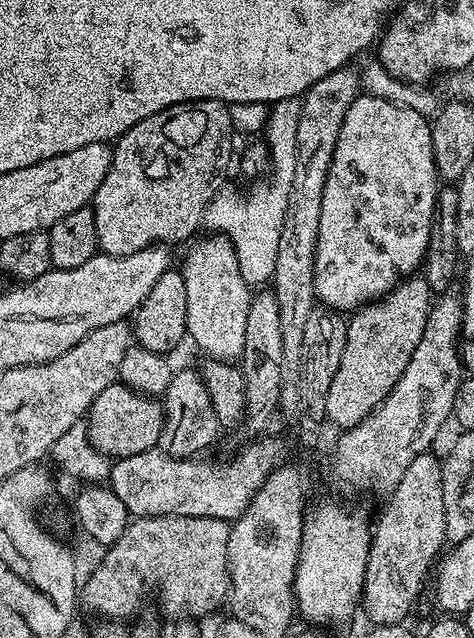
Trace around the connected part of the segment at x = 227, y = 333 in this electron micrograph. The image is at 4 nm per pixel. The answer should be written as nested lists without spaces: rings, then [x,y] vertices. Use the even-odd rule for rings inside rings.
[[[219,233],[205,236],[191,244],[193,247],[182,264],[186,281],[187,338],[193,339],[205,351],[205,356],[232,363],[244,354],[246,317],[250,317],[253,292],[242,277],[242,269],[238,269],[238,257],[231,241]]]

